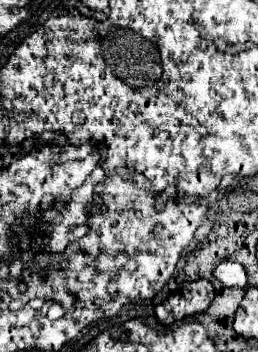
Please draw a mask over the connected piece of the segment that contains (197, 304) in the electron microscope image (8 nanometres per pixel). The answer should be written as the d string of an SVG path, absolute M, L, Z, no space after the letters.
M208 279L184 283L176 293L172 293L162 305L156 307L156 317L162 325L172 325L194 313L202 313L210 307L214 299L214 287Z

